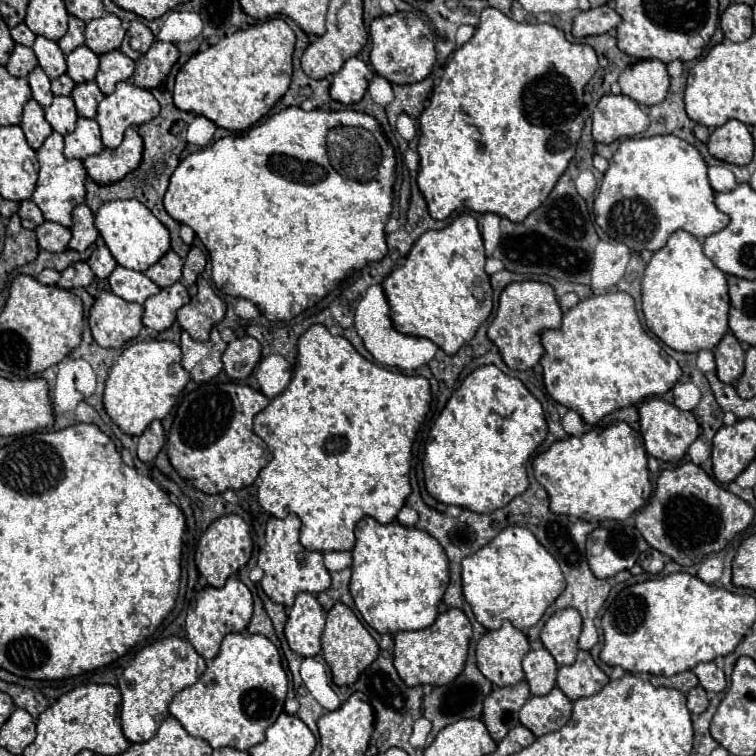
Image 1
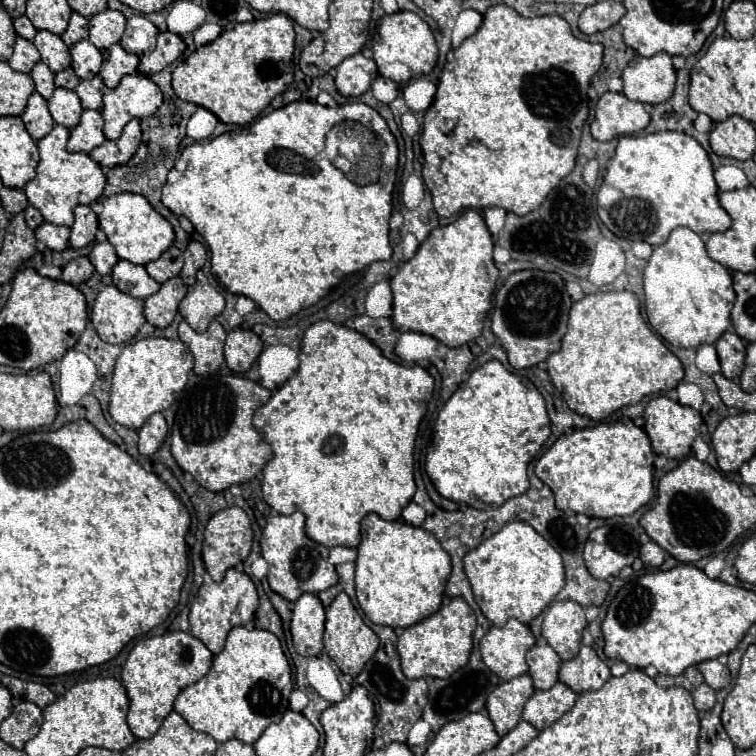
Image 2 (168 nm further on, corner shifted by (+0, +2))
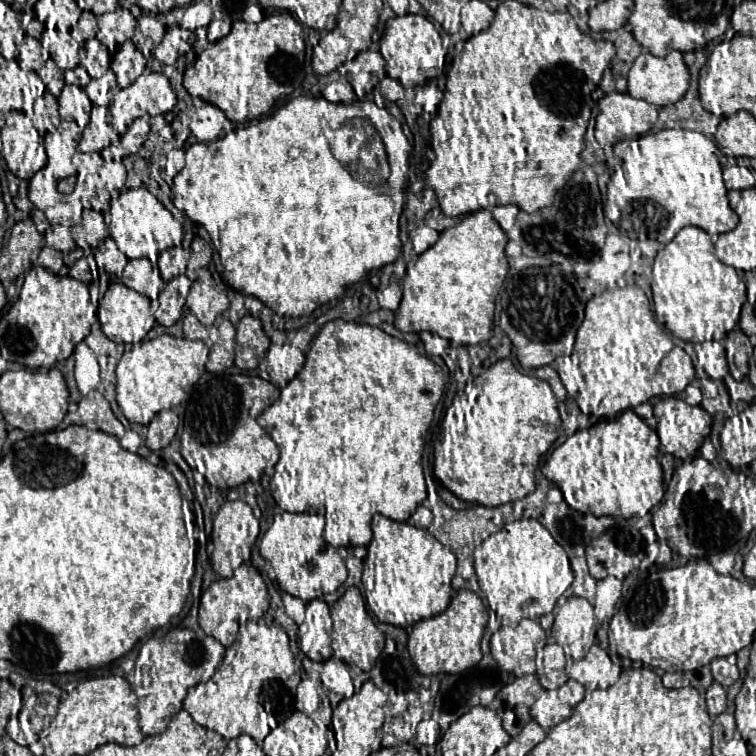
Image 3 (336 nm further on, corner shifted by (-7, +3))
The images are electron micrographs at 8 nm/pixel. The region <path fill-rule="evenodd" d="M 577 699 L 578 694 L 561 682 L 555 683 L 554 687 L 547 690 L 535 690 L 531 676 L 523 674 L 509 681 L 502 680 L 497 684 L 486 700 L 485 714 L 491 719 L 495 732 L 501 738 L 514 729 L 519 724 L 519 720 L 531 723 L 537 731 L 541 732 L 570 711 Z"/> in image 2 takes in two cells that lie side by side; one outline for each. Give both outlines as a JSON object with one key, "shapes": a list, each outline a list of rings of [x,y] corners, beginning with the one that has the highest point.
{"shapes":[[[[528,674],[518,675],[509,681],[500,681],[489,693],[485,714],[493,722],[497,735],[505,736],[522,720],[525,703],[535,692]]],[[[561,682],[547,690],[535,690],[524,705],[522,720],[541,732],[570,711],[577,699],[578,694]]]]}

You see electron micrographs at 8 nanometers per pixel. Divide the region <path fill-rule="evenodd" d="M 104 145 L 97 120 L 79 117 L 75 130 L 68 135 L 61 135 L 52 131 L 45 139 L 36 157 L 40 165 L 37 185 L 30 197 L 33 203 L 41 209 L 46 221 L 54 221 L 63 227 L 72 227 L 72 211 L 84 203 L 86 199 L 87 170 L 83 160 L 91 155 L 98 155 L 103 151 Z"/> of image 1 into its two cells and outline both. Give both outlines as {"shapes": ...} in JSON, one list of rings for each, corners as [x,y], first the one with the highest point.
{"shapes":[[[[79,117],[75,130],[64,135],[64,155],[69,159],[85,160],[98,155],[104,145],[97,120]]],[[[57,131],[45,139],[39,150],[36,150],[36,157],[40,165],[37,185],[30,197],[33,203],[41,209],[46,221],[54,221],[63,227],[72,227],[72,211],[84,203],[86,199],[87,170],[83,161],[69,159],[64,155],[64,136]]]]}

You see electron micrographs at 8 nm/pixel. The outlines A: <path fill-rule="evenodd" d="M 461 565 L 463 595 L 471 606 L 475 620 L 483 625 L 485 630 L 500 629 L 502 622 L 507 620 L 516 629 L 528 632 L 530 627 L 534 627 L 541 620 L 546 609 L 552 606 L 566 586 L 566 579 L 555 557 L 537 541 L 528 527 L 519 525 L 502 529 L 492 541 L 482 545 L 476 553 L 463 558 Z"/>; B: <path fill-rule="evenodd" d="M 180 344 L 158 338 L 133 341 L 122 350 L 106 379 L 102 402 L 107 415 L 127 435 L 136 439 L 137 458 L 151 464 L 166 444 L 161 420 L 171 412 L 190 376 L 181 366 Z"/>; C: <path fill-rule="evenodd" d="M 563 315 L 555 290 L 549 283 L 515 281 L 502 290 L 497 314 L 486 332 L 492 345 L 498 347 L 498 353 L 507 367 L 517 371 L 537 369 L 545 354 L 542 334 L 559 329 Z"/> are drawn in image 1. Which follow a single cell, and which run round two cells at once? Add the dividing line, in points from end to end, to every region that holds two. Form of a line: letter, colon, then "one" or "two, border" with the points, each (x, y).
A: one
B: two, border (160, 420), (153, 420), (136, 439)
C: one

